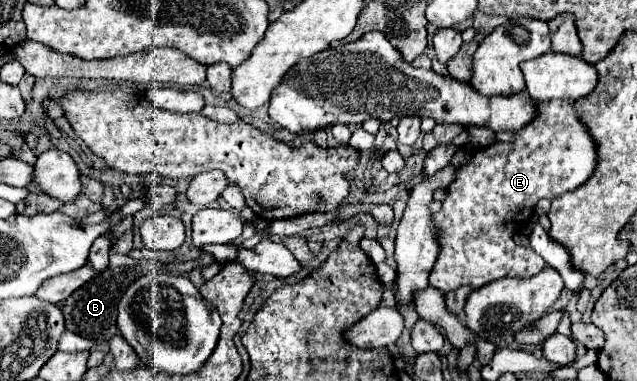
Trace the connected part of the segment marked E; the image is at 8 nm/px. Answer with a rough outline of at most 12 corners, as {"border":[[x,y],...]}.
{"border":[[535,101],[511,143],[477,149],[433,215],[441,293],[529,279],[513,241],[541,199],[585,185],[593,135]]}

